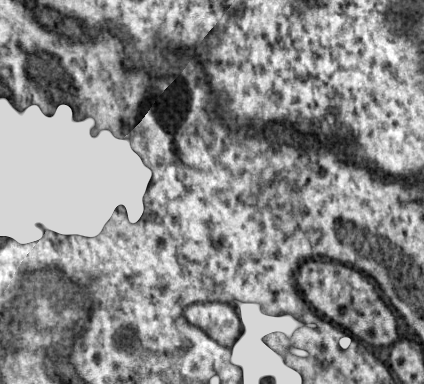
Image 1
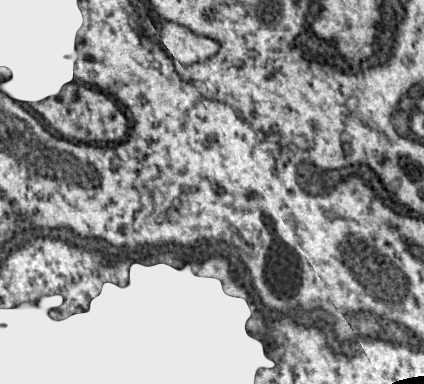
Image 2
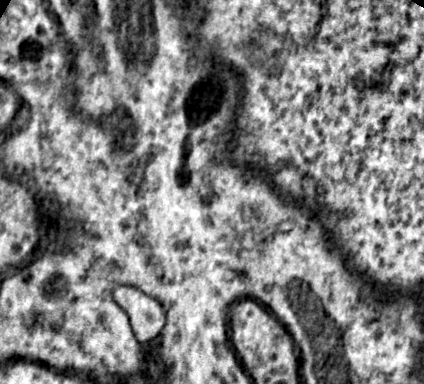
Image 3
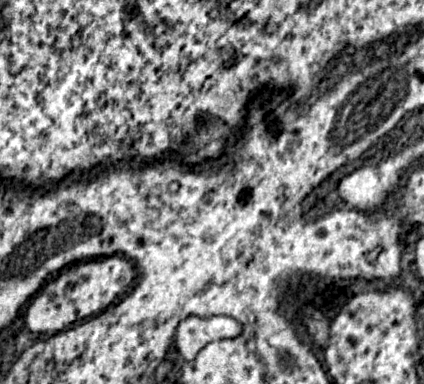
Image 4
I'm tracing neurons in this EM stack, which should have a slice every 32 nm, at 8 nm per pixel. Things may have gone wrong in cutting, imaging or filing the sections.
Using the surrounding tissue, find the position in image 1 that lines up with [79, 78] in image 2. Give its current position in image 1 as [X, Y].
[334, 328]

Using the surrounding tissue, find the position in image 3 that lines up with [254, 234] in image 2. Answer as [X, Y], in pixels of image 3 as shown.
[205, 145]

